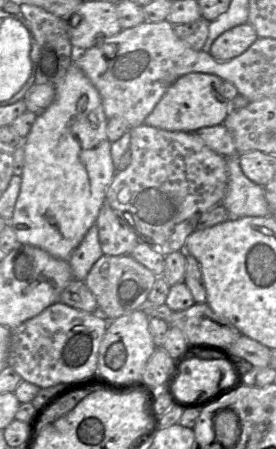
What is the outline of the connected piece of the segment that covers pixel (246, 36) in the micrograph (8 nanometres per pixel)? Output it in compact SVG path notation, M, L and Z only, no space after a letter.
M247 22L217 37L211 45L209 54L218 61L229 61L245 52L257 39L254 27Z

